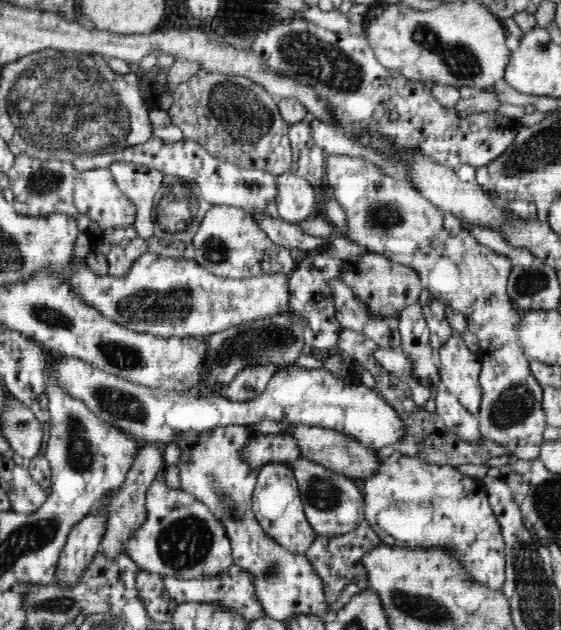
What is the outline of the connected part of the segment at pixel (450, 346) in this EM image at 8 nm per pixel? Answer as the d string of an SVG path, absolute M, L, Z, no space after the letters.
M455 334L439 347L438 352L443 388L455 394L468 413L477 416L483 397L483 388L479 384L479 353L471 352L462 337Z

